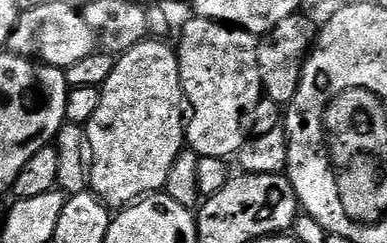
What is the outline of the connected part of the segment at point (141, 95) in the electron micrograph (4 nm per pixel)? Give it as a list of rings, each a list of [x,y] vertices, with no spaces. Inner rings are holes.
[[[144,40],[122,53],[114,61],[113,71],[105,85],[100,87],[101,99],[95,116],[85,126],[91,140],[91,172],[89,184],[96,194],[110,208],[124,208],[148,195],[164,191],[167,176],[175,160],[186,149],[186,115],[181,115],[181,106],[186,105],[185,89],[181,86],[181,73],[176,49],[165,40]]]

